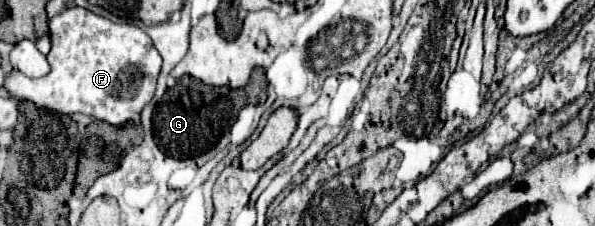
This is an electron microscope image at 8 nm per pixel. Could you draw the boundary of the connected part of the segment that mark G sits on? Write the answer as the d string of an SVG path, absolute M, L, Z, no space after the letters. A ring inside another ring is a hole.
M256 67L252 71L248 85L244 85L242 89L210 87L192 77L182 77L176 85L178 87L172 87L170 91L164 93L164 97L160 99L160 103L154 109L154 115L152 115L154 141L158 143L162 153L166 153L174 159L192 159L192 157L198 157L218 145L218 141L234 125L234 121L236 121L240 109L246 105L246 101L248 103L264 103L266 101L268 81L266 81L264 69Z

